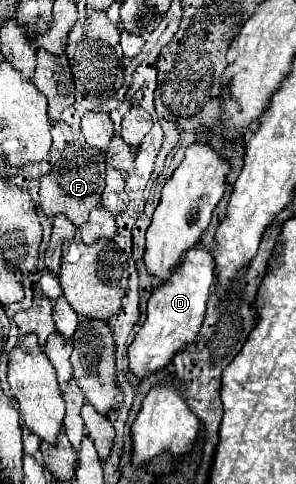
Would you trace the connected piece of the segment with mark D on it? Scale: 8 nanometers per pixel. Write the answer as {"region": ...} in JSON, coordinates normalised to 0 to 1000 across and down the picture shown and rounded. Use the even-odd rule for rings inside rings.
{"region":[[[676,504],[655,517],[635,517],[615,554],[601,554],[574,579],[541,587],[507,620],[500,620],[500,657],[466,682],[453,707],[432,715],[432,760],[466,781],[500,781],[574,752],[588,731],[628,715],[642,715],[689,661],[696,624],[709,607],[709,591],[723,579],[723,537],[716,525],[682,517]]]}

